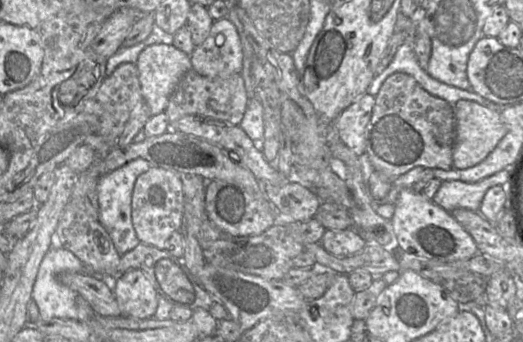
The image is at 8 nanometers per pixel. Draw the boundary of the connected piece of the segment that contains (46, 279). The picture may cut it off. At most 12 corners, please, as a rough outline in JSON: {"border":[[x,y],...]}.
{"border":[[53,245],[40,263],[31,297],[40,318],[89,320],[89,307],[59,282],[84,265]]}

